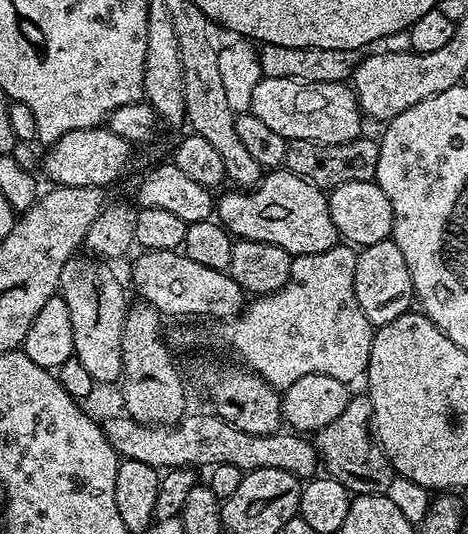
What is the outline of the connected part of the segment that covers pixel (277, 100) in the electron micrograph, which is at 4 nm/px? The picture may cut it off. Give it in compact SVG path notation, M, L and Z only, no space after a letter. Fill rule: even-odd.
M287 77L261 78L251 95L249 111L286 141L306 139L320 143L346 143L362 134L363 112L357 93L348 82L304 83Z

